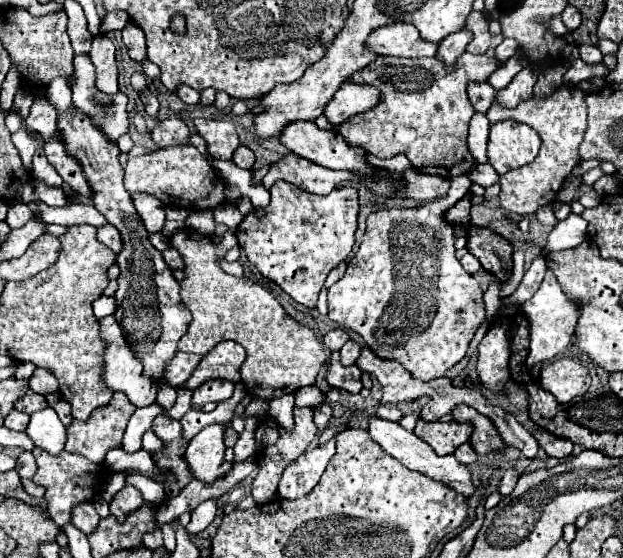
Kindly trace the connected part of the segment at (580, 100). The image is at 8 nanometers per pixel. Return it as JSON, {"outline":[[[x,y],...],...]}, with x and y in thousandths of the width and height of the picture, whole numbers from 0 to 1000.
{"outline":[[[902,152],[880,174],[851,174],[848,181],[835,181],[825,195],[809,192],[793,185],[780,210],[787,220],[799,220],[809,213],[825,213],[835,220],[848,220],[864,242],[870,246],[873,263],[867,267],[864,281],[831,303],[822,303],[819,310],[803,317],[803,371],[828,382],[828,385],[854,385],[864,371],[883,367],[892,360],[896,339],[915,314],[915,306],[931,292],[928,281],[928,260],[934,256],[934,246],[941,238],[941,185],[937,185],[941,167],[928,156],[918,152]]]}

